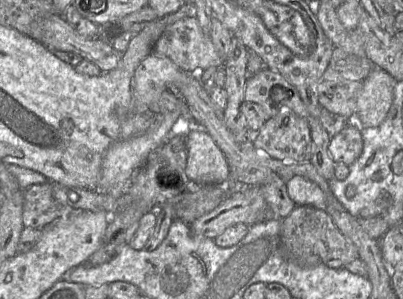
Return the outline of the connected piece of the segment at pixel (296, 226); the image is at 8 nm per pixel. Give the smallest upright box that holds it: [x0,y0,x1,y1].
[281,206,359,268]

